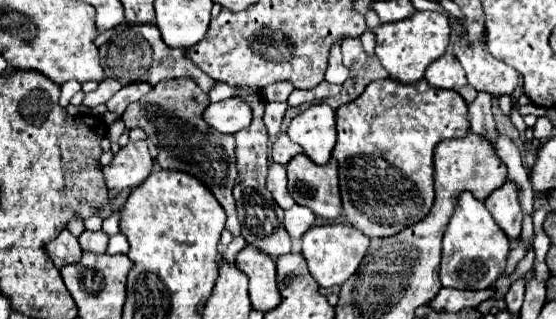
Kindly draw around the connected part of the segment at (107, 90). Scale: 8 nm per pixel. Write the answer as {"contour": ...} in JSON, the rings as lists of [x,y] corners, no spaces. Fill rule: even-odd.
{"contour":[[[103,79],[95,91],[85,93],[83,105],[85,105],[85,107],[95,107],[95,105],[99,105],[99,103],[105,103],[105,101],[109,101],[121,87],[123,87],[123,85],[121,85],[119,81],[115,81],[115,79]]]}

